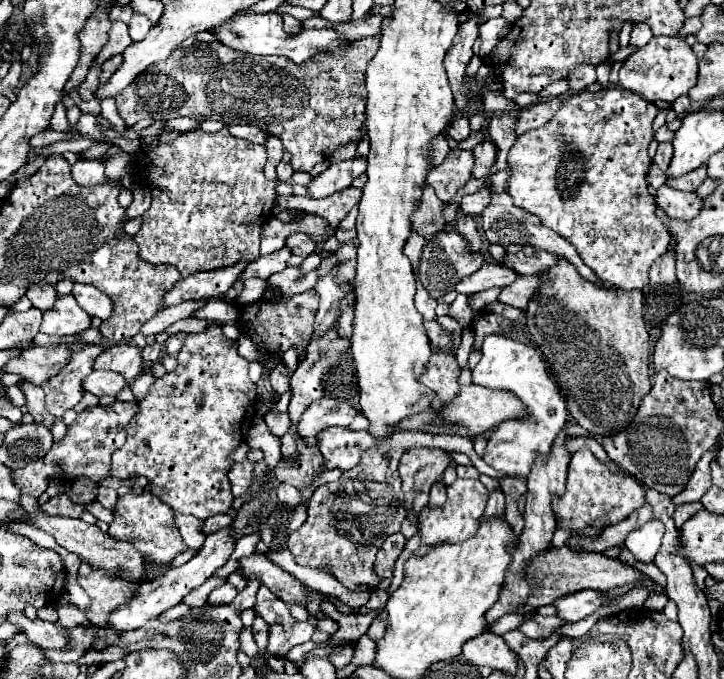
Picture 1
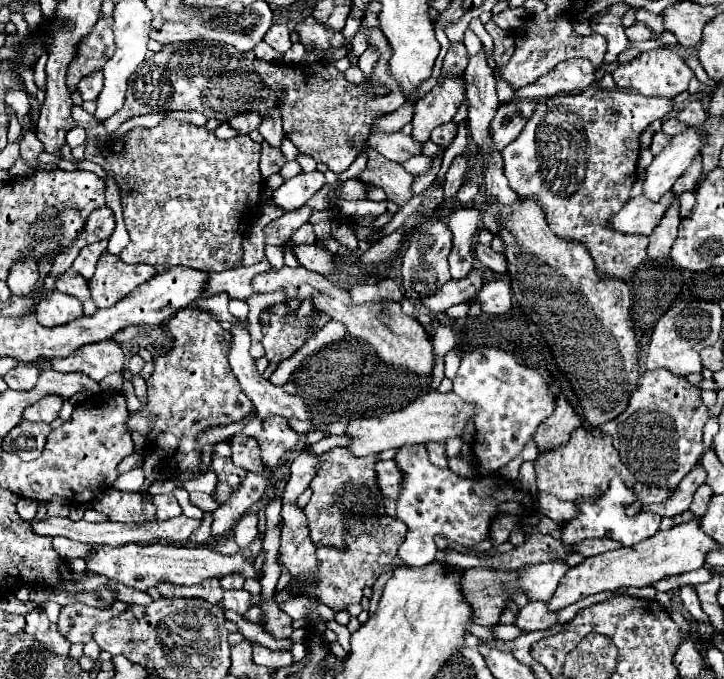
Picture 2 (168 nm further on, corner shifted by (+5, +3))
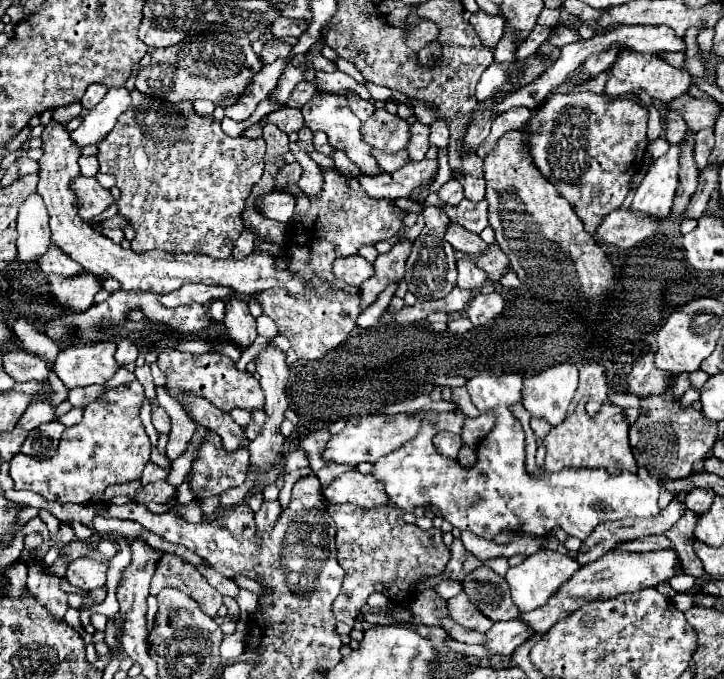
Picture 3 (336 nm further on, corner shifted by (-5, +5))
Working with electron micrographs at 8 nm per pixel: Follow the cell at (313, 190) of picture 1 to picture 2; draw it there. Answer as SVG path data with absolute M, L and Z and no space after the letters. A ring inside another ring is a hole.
M312 171L312 173L298 173L294 179L284 181L280 189L274 191L274 201L284 211L302 207L314 193L318 193L326 183L324 173Z

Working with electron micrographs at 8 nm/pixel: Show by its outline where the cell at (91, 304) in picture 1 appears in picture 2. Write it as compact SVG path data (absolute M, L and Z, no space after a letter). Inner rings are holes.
M68 269L64 275L60 275L60 279L56 281L56 289L66 293L66 295L76 297L80 303L90 301L88 281L82 275L78 275L76 271L72 271L72 269Z

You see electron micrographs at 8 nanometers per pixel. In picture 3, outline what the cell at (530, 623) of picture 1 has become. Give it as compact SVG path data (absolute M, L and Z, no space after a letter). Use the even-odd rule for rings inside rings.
M478 567L462 581L462 589L470 603L478 607L490 621L510 621L518 617L518 607L510 597L510 587L504 577L488 567Z

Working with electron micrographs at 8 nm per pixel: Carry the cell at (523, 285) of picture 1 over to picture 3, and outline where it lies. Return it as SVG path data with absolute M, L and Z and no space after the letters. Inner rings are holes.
M476 293L466 307L466 315L474 327L480 327L496 319L502 313L502 309L504 309L504 297L500 293L490 293L490 295Z

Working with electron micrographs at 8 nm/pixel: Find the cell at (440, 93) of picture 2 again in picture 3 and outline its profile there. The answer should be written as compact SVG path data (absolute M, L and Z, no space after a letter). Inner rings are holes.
M412 123L410 125L410 139L408 139L408 145L406 145L406 151L408 151L408 157L412 161L422 161L426 157L426 151L430 149L430 143L428 143L428 125L422 125L422 123Z

